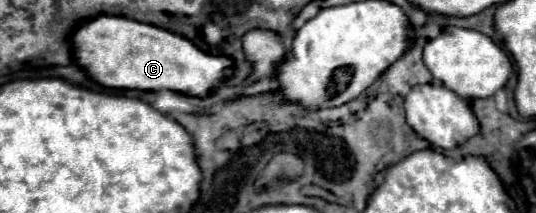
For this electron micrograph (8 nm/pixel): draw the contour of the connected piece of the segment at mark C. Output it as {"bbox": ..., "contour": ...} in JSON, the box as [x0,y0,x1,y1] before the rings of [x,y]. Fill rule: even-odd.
{"bbox":[73,16,233,98],"contour":[[[97,16],[85,24],[81,24],[73,34],[73,46],[75,46],[75,62],[87,70],[87,74],[107,86],[107,88],[121,88],[121,90],[173,90],[187,96],[205,98],[213,90],[219,88],[219,84],[225,78],[233,76],[233,60],[229,56],[211,56],[201,52],[191,40],[173,34],[169,30],[127,20],[123,16]]]}

